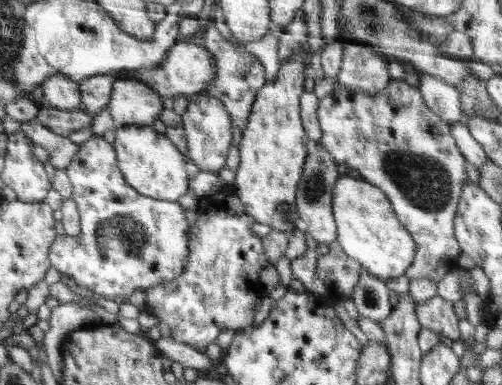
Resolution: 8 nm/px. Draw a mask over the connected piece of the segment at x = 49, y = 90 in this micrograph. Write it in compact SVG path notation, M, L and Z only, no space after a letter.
M65 75L49 77L42 84L43 100L52 108L65 111L82 106L82 91L79 84Z

